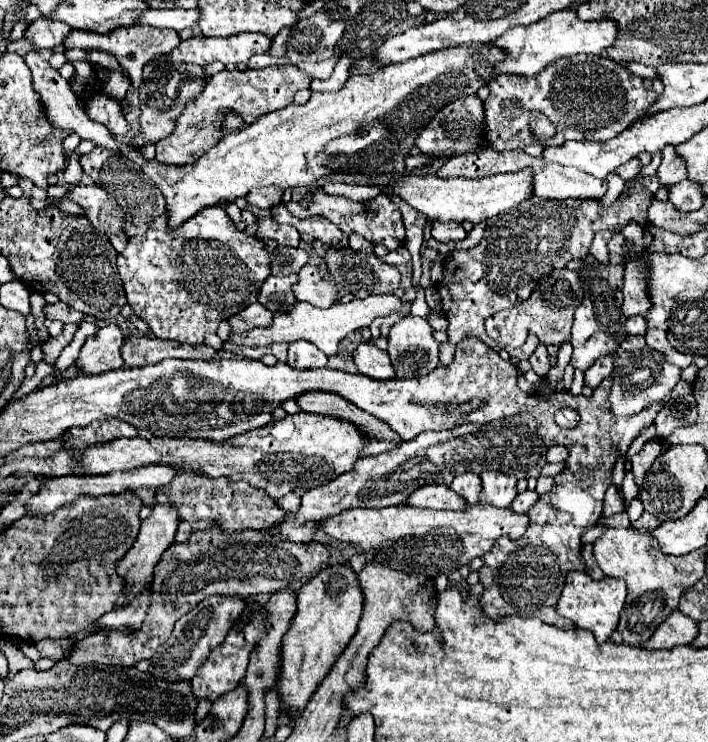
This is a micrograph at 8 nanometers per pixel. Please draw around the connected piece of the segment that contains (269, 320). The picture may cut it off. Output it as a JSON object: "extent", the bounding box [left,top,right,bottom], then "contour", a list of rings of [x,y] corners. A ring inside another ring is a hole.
{"extent":[229,302,273,334],"contour":[[[255,302],[255,304],[247,306],[243,312],[231,316],[229,324],[235,334],[243,334],[251,328],[267,328],[269,324],[273,324],[273,314],[263,304]]]}

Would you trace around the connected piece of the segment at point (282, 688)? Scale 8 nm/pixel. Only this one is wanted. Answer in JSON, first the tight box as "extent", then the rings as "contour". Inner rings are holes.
{"extent":[277,564,363,718],"contour":[[[337,564],[321,570],[311,578],[297,596],[297,616],[291,622],[289,632],[283,636],[281,646],[281,676],[277,692],[281,702],[289,708],[293,718],[305,708],[321,680],[329,674],[335,660],[347,648],[357,632],[359,618],[363,614],[363,592],[359,578],[349,564]]]}

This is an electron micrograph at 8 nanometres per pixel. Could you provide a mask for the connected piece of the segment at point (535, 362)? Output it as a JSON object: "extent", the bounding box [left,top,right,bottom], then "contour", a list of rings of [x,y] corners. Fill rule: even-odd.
{"extent":[529,344,549,378],"contour":[[[539,344],[539,348],[535,350],[535,354],[529,358],[529,362],[531,362],[531,370],[539,376],[539,378],[545,378],[547,376],[547,372],[549,372],[549,354],[547,354],[547,350],[545,350],[545,346],[543,344]]]}

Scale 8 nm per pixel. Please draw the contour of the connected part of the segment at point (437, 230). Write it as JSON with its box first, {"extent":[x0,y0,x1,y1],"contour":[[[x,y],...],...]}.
{"extent":[431,222,467,242],"contour":[[[433,222],[431,236],[439,242],[451,242],[451,240],[457,242],[457,240],[465,240],[467,232],[457,222]]]}

